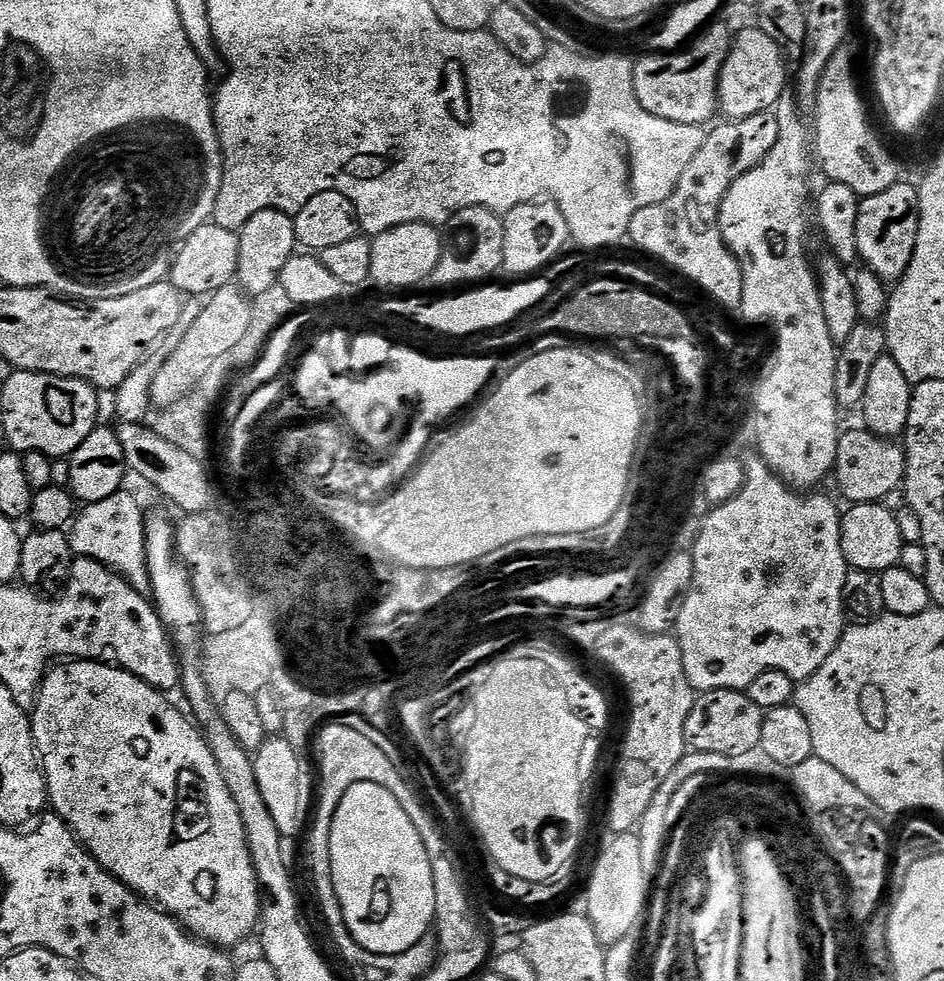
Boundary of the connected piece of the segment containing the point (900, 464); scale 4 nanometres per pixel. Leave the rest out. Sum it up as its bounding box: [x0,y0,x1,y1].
[834,428,906,505]

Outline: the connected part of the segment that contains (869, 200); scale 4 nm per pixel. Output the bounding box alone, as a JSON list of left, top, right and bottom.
[858,182,920,282]

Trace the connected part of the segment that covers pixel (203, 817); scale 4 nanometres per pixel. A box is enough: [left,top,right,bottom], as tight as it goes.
[30,660,260,950]

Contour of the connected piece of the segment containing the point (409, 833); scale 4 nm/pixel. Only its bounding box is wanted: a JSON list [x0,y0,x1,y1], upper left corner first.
[330,780,435,954]

